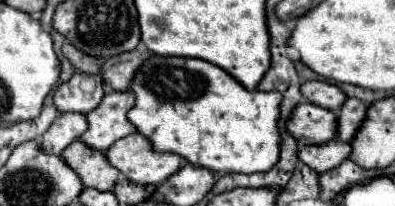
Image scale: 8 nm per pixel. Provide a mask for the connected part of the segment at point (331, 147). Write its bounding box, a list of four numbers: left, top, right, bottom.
[299,139,351,173]

